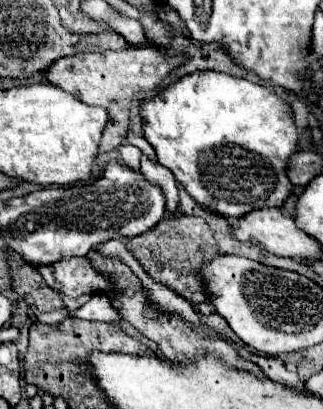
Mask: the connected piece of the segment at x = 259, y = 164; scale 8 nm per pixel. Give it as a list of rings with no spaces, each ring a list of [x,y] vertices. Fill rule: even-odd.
[[[198,71],[198,73],[186,75],[180,81],[172,83],[158,97],[142,103],[140,115],[142,115],[142,121],[144,121],[144,137],[154,147],[158,163],[164,165],[164,167],[168,167],[174,173],[176,181],[180,181],[184,185],[184,189],[188,191],[188,195],[198,205],[202,205],[202,207],[206,207],[206,209],[210,209],[210,211],[214,211],[214,213],[218,213],[218,215],[222,215],[222,217],[226,217],[230,221],[238,221],[240,217],[244,217],[246,213],[250,213],[254,209],[282,207],[284,201],[288,199],[288,195],[294,189],[294,185],[290,183],[288,173],[286,173],[290,157],[294,155],[294,151],[298,151],[298,131],[296,131],[296,125],[294,125],[292,111],[290,111],[288,103],[284,103],[278,95],[274,95],[272,91],[268,91],[266,87],[262,87],[258,83],[252,83],[252,81],[246,81],[246,79],[238,79],[238,77],[232,77],[232,75],[226,75],[226,73],[216,73],[216,71]]]

